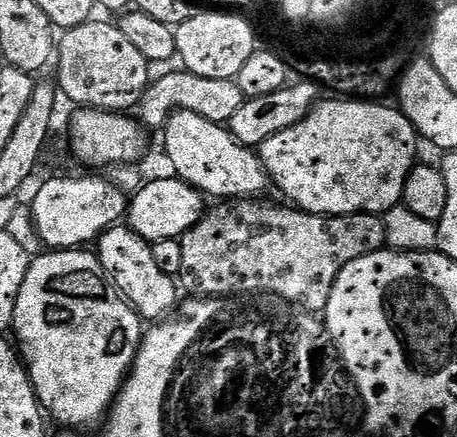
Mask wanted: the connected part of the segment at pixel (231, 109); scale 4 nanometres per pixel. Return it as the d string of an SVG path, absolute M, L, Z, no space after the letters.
M185 70L170 72L153 81L142 97L140 105L140 120L147 129L165 129L168 118L173 112L191 112L200 114L209 120L228 122L236 110L248 99L240 90L237 79L225 80L224 78L200 78L196 74Z

